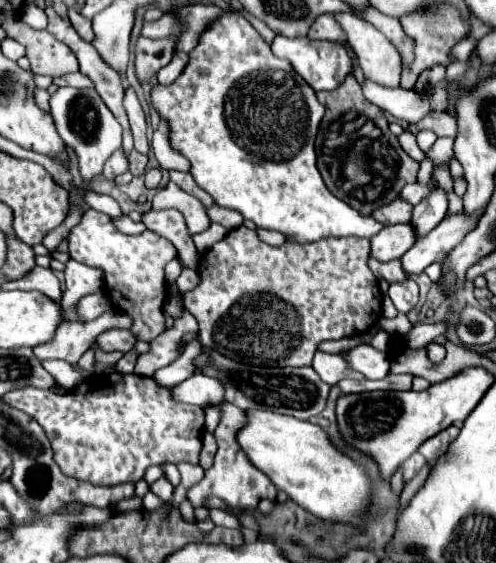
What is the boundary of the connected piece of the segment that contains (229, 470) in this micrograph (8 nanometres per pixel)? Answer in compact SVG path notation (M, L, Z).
M223 402L223 418L221 418L217 430L213 432L217 446L219 446L219 450L217 450L215 454L213 466L205 472L205 478L203 478L197 486L193 486L193 488L189 490L189 494L187 494L189 502L191 502L195 508L205 506L205 502L207 502L209 498L221 498L227 506L239 508L239 510L243 510L243 508L255 508L261 498L275 500L277 490L275 490L275 486L271 484L271 480L269 480L263 472L259 472L259 470L249 462L249 458L243 454L243 450L239 448L239 444L235 444L235 442L237 442L237 440L235 440L235 434L237 434L237 430L243 426L243 422L245 422L243 410L237 408L237 406L233 406L233 404L229 404L229 402Z

